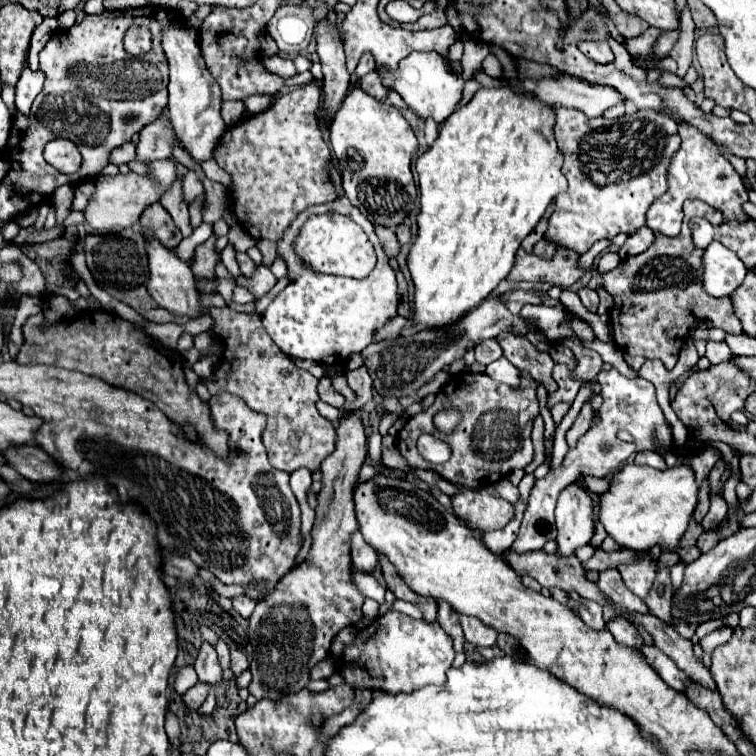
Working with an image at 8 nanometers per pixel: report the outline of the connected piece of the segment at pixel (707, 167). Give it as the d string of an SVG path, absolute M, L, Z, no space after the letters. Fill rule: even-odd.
M680 122L678 132L682 138L682 146L672 156L672 162L668 168L670 188L660 198L656 198L656 202L652 202L648 216L646 216L648 220L646 224L652 230L664 232L666 236L676 236L682 226L682 204L688 198L698 198L718 208L726 220L728 218L750 218L742 210L742 204L748 202L748 192L742 186L742 178L736 174L732 164L726 158L722 158L714 142L708 136L704 136L700 130L696 130L694 126L688 126L688 122Z

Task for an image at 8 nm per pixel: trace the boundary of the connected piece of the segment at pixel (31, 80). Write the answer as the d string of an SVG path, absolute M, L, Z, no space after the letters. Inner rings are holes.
M24 66L24 72L16 84L16 108L24 114L30 114L30 108L32 108L32 102L34 98L40 94L42 90L42 82L44 82L44 74L38 70L38 72L32 72Z

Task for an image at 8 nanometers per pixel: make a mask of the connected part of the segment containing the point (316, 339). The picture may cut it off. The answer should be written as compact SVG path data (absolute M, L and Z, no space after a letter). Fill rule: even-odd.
M346 196L334 202L310 206L308 210L300 212L298 218L292 220L288 230L284 230L284 238L278 240L276 254L286 262L290 284L270 302L270 306L262 314L262 322L270 338L278 344L278 348L284 354L312 360L318 364L328 364L328 366L342 364L344 360L348 360L348 356L362 352L372 342L376 328L380 328L384 322L396 316L398 286L396 286L394 270L390 268L388 256L384 254L380 240L374 234L372 222L368 222L368 218L360 214L360 210L356 210L356 206L352 206L352 202ZM332 210L362 224L368 240L374 244L378 262L366 278L356 280L356 278L344 278L344 276L332 276L332 274L314 274L310 270L304 270L304 266L298 264L296 254L292 252L292 238L296 236L296 220L304 220L312 214L324 214Z

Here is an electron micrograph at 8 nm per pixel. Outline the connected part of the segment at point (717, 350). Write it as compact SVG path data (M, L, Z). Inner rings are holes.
M708 342L706 346L706 358L712 362L712 364L720 364L720 362L730 362L732 358L732 350L728 348L726 342Z

